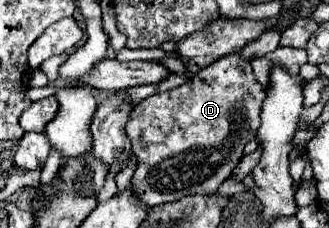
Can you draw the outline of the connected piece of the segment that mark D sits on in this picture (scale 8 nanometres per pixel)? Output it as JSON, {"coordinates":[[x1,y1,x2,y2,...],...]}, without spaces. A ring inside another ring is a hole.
{"coordinates":[[227,55,211,63,209,67,201,69,181,87,139,101,127,123,127,137,139,159,139,167,131,179,137,199,149,207,155,207,167,201,179,201,181,197,187,195,215,193,241,161,243,147,249,141,255,141,263,99,265,99,265,89,263,85,257,85,257,79,253,75,249,75,247,61,233,59,233,55]]}

